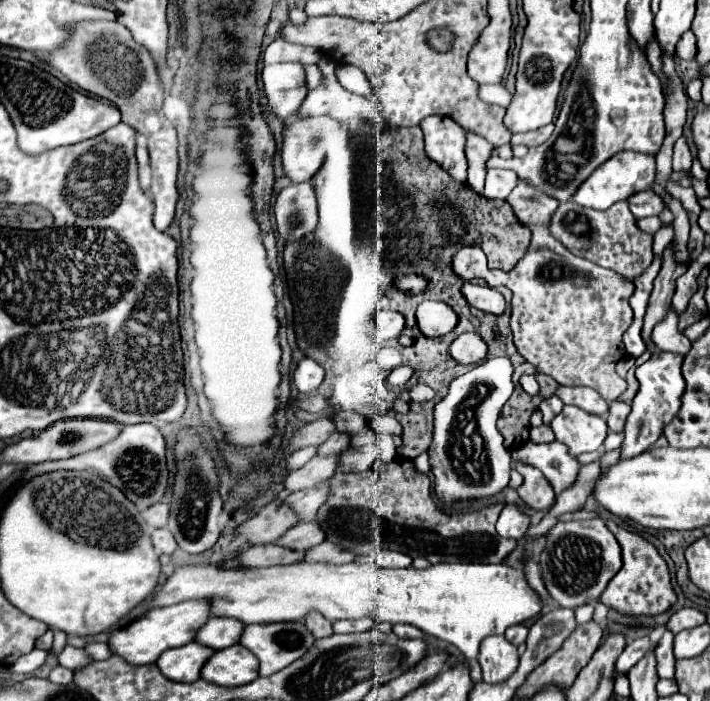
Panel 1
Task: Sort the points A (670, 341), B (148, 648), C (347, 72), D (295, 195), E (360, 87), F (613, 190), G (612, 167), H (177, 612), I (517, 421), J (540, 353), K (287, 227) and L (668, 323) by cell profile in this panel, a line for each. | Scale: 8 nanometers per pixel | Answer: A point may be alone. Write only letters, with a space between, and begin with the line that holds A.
A L
B H
C E
D K
F G
I
J

